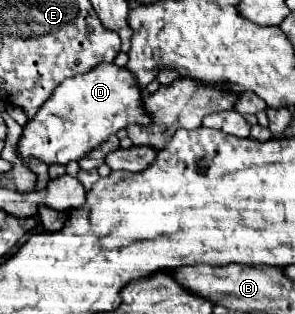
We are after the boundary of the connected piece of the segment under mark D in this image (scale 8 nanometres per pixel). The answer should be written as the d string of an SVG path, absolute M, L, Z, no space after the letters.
M101 63L85 75L69 77L53 91L49 101L45 101L23 129L17 151L21 157L37 157L47 165L67 165L69 161L77 161L119 129L133 123L149 125L151 117L145 113L141 101L141 87L133 73L115 63Z

